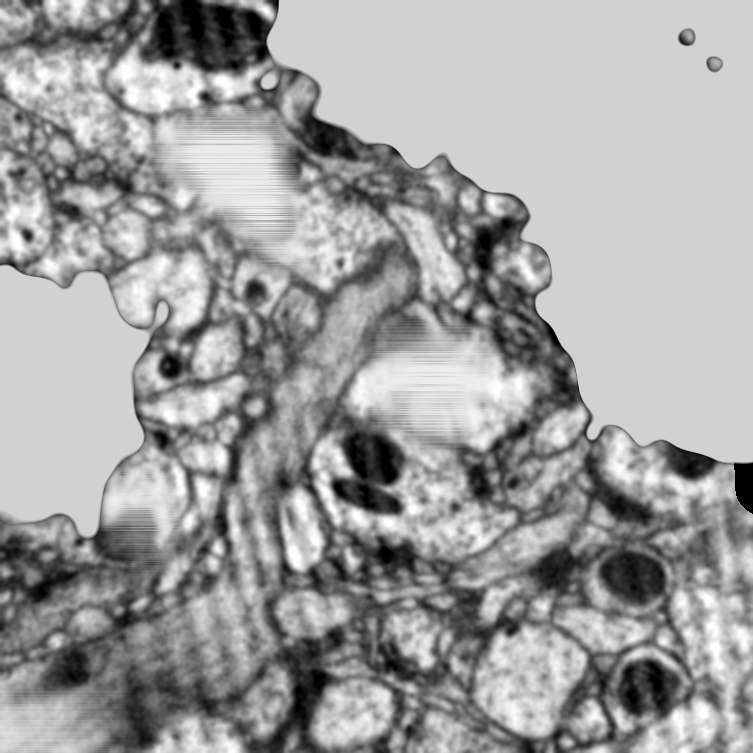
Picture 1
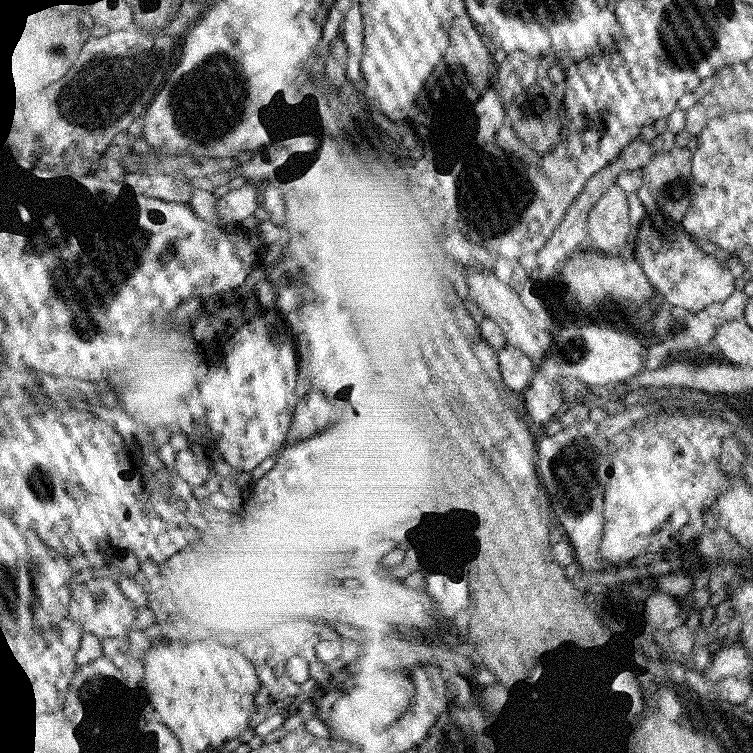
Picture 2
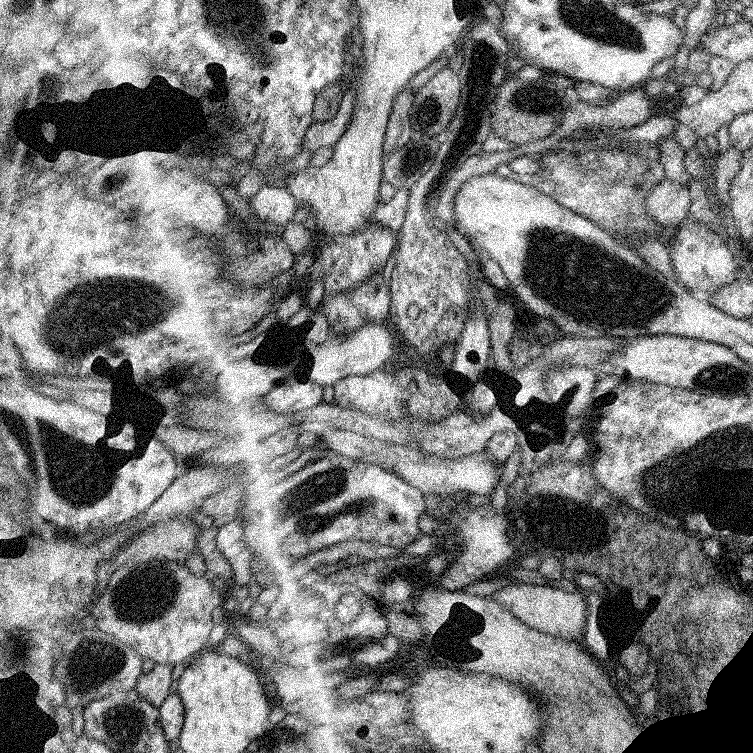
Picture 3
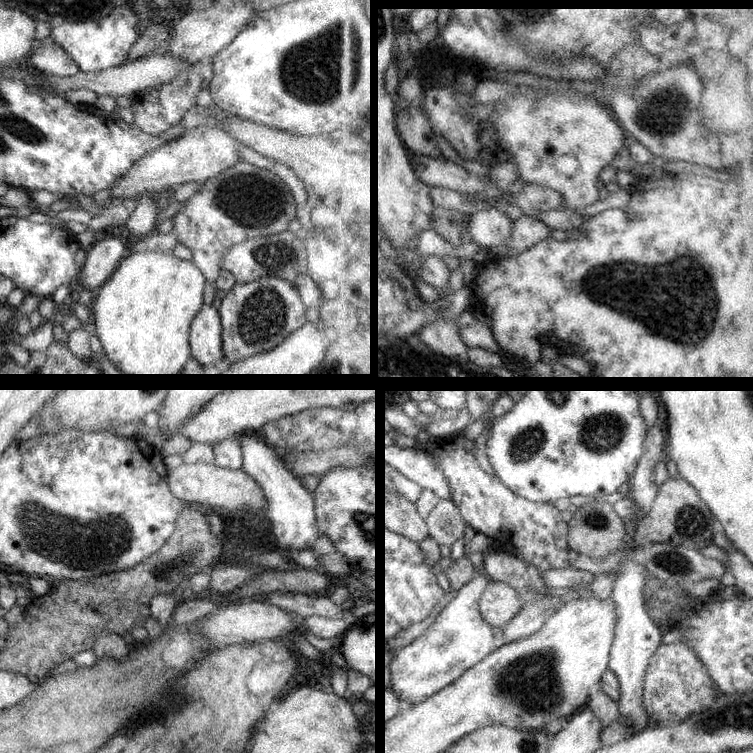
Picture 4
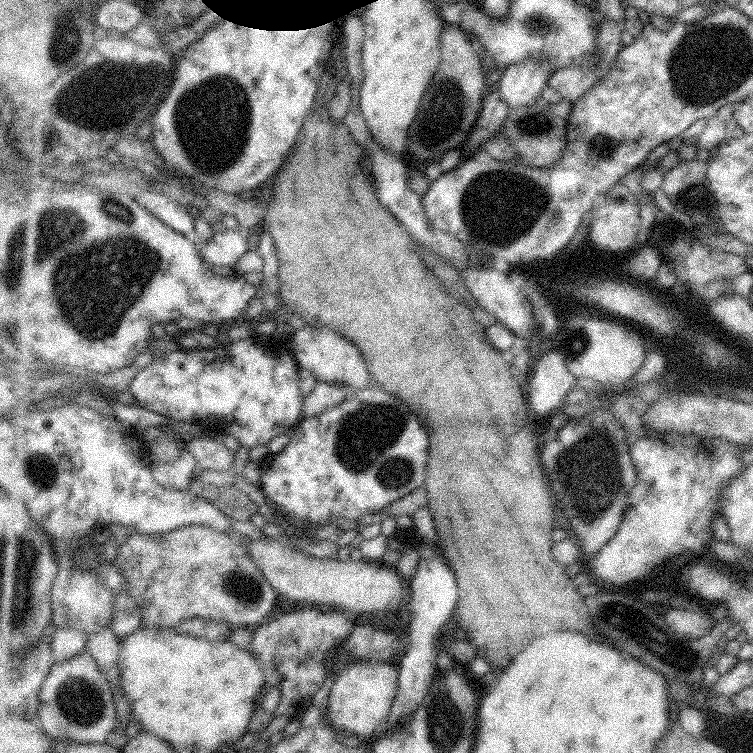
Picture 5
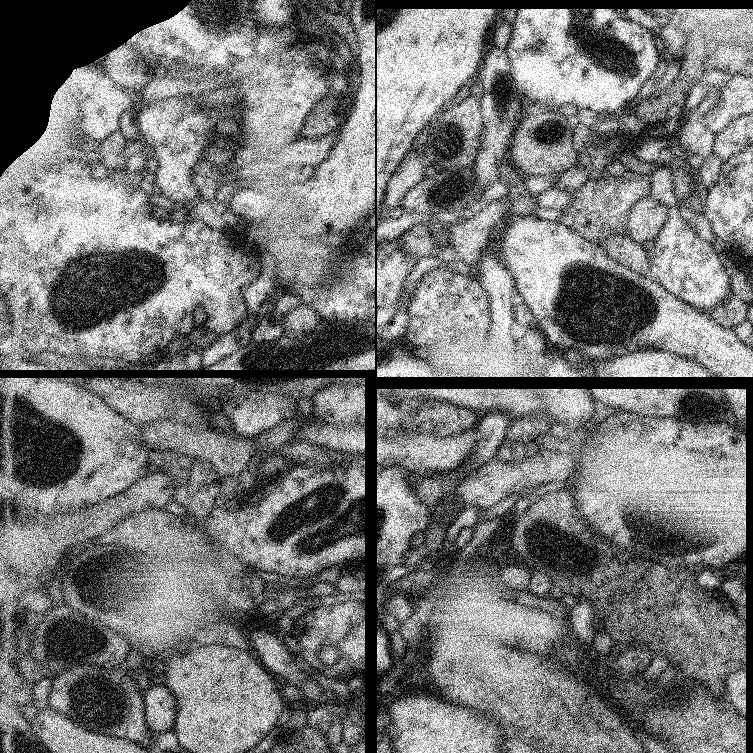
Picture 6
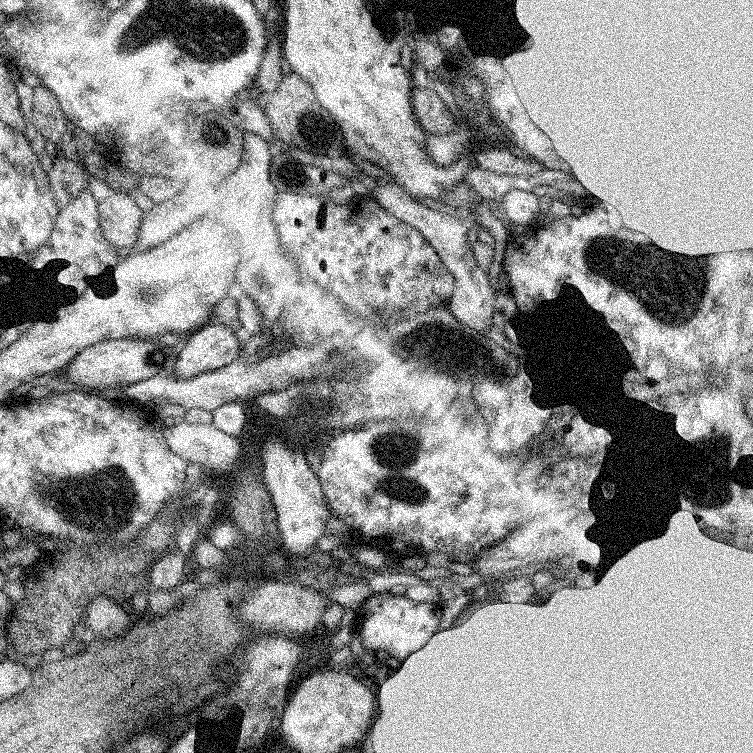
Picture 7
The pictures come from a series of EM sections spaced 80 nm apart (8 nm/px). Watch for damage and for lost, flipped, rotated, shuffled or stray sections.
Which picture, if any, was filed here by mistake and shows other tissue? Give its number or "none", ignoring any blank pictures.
none

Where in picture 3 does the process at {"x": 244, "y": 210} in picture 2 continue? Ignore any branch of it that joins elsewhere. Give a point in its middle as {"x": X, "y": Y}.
{"x": 273, "y": 205}

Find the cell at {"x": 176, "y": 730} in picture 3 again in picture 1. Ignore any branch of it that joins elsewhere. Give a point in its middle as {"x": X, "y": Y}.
{"x": 588, "y": 723}

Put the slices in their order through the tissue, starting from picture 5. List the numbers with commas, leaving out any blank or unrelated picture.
5, 2, 1, 7, 4, 6, 3

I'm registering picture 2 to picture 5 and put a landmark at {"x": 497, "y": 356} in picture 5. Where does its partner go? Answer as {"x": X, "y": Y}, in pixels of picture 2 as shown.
{"x": 491, "y": 356}

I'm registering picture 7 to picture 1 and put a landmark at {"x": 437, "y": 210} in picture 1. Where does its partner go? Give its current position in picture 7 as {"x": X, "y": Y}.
{"x": 462, "y": 214}

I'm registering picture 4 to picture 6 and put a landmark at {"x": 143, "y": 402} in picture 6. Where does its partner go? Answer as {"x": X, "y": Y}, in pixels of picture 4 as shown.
{"x": 212, "y": 27}

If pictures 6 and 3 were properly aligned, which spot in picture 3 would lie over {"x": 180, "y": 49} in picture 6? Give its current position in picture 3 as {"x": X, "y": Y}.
{"x": 194, "y": 38}

